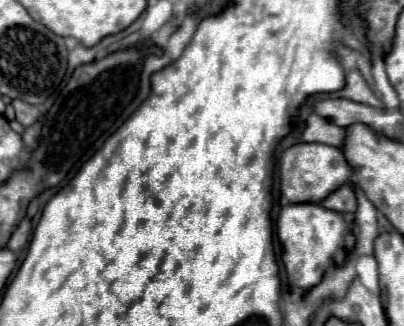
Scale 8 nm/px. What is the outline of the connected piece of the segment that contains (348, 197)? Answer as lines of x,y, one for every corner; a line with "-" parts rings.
345,183
337,191
333,191
329,197
325,197
321,201
321,205
327,207
327,209
331,209
331,211
337,211
337,213
353,213
355,207
357,207
353,187
349,183

